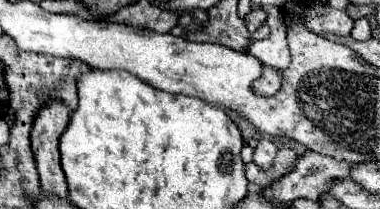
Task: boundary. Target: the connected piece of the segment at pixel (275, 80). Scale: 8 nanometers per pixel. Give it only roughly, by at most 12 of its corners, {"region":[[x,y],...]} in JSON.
{"region":[[264,65],[252,93],[272,97],[282,87],[282,71]]}

